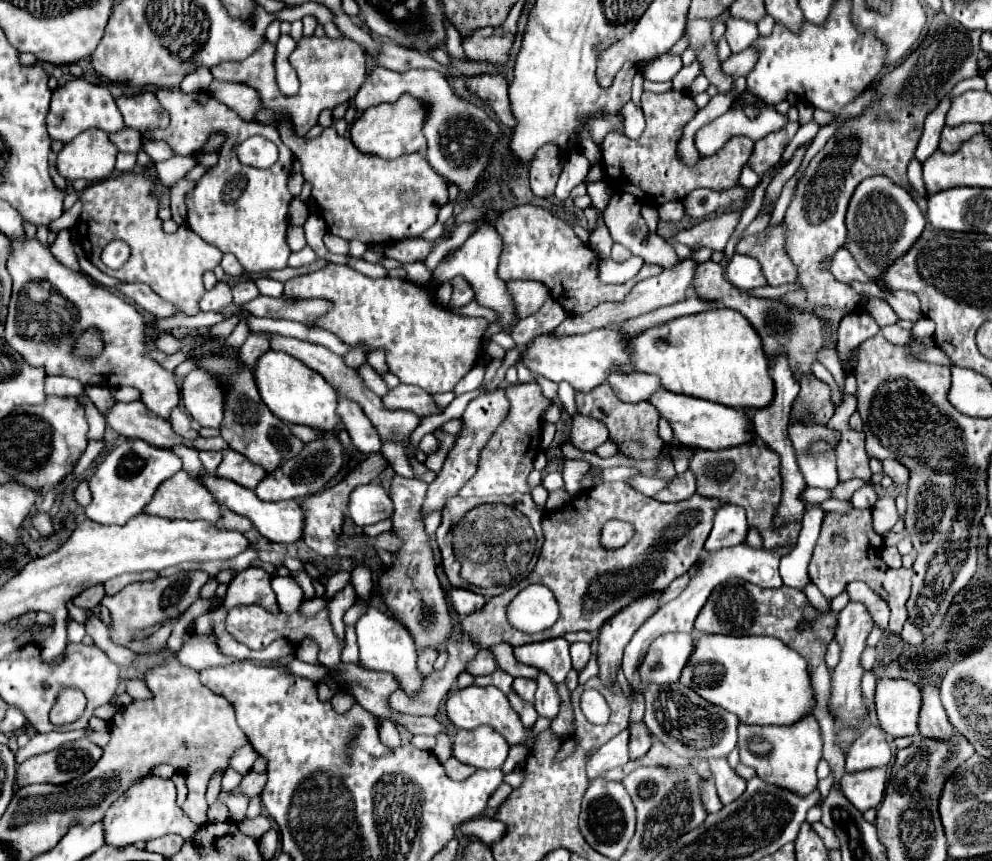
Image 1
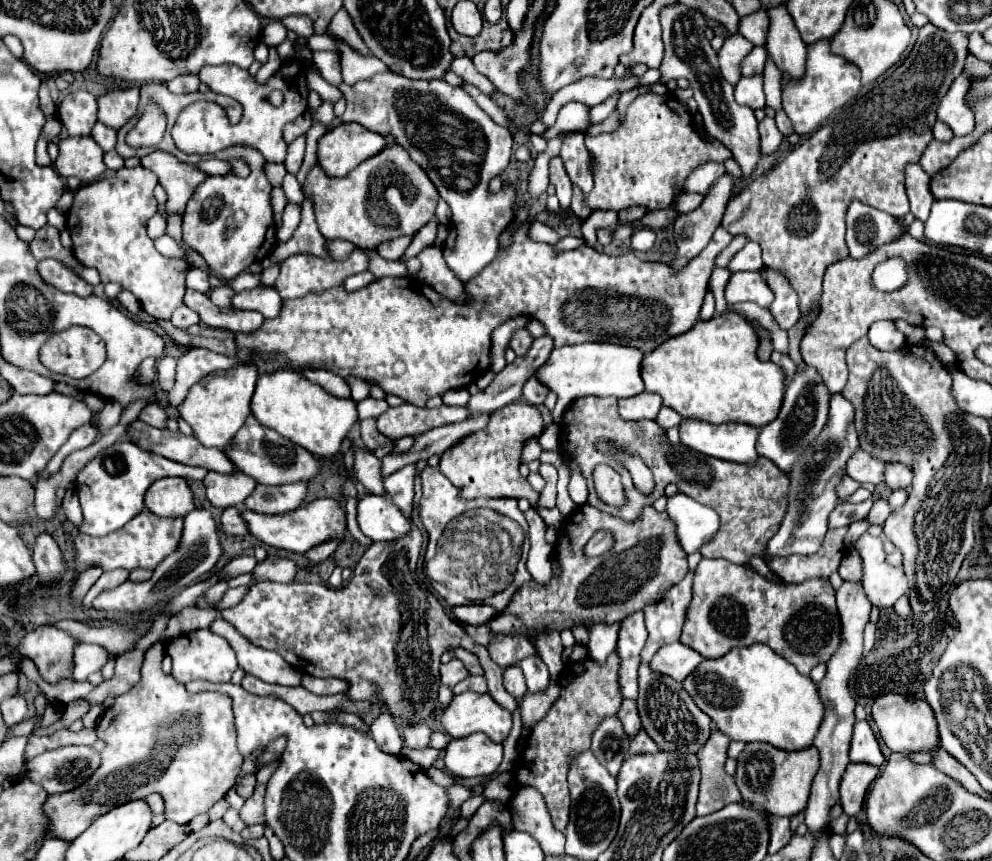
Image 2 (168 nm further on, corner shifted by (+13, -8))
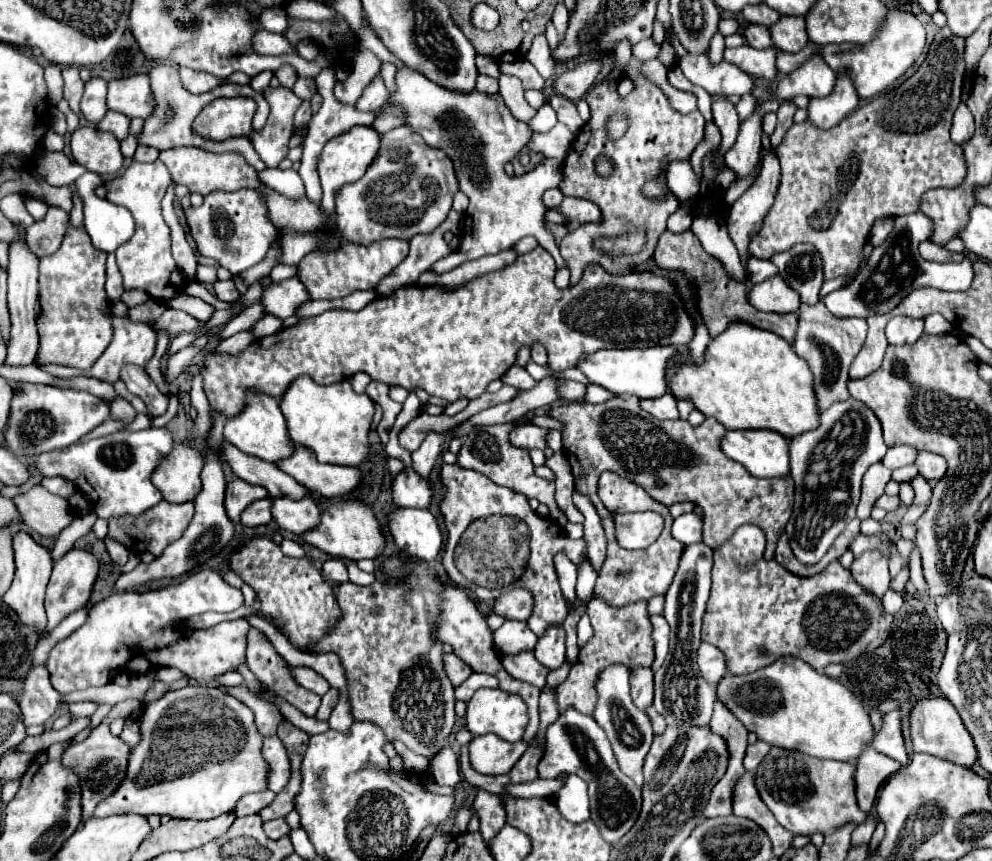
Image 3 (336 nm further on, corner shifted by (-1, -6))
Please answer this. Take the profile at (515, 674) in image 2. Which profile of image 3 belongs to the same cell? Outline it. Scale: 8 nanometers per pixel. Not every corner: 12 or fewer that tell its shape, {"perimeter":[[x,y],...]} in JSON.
{"perimeter":[[532,651],[502,657],[502,665],[518,681],[540,689],[548,671]]}

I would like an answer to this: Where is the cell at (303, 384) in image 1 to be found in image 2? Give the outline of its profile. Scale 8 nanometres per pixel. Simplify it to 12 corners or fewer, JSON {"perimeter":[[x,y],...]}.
{"perimeter":[[288,369],[258,377],[252,413],[318,459],[358,421]]}

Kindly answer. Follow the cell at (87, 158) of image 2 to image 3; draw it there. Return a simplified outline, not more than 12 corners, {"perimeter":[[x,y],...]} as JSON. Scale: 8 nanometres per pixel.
{"perimeter":[[96,125],[76,129],[78,165],[102,177],[124,167],[118,139]]}

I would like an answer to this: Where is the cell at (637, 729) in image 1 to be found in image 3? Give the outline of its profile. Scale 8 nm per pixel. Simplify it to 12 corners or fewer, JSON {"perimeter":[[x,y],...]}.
{"perimeter":[[638,669],[630,677],[632,701],[646,711],[652,705],[652,671]]}

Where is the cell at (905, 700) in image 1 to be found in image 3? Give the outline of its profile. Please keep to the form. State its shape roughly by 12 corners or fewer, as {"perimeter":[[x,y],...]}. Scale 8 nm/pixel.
{"perimeter":[[944,697],[910,709],[916,753],[970,767],[974,741]]}

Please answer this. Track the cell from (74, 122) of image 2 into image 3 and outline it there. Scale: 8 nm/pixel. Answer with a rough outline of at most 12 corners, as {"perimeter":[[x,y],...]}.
{"perimeter":[[94,77],[86,83],[82,115],[100,123],[108,111],[106,81]]}

